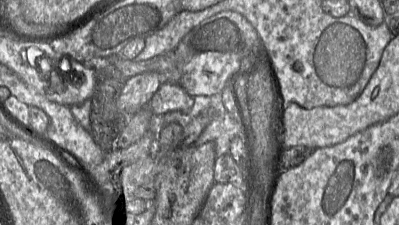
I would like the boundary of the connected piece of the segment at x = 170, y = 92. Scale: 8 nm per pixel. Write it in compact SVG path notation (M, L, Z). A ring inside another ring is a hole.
M163 81L148 103L156 117L162 117L171 111L188 113L193 105L194 98L187 94L179 84Z

